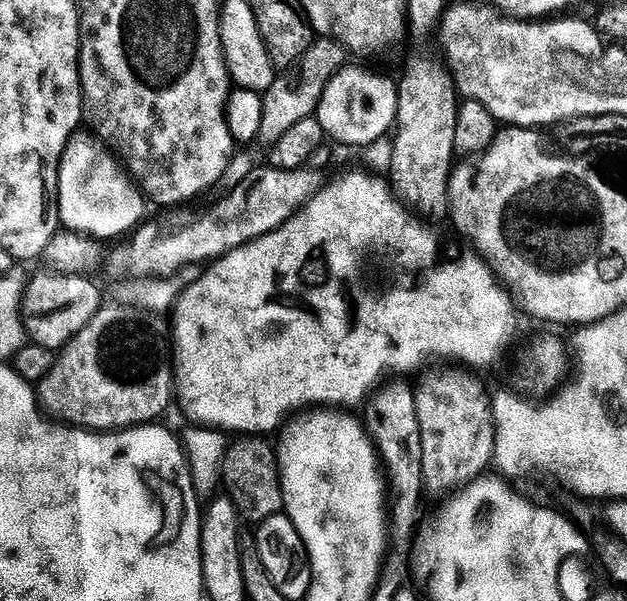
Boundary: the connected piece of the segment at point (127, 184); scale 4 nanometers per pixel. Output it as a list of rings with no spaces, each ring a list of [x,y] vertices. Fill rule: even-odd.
[[[79,132],[67,143],[63,161],[59,163],[59,221],[68,231],[82,234],[88,239],[119,237],[122,239],[132,233],[131,228],[142,218],[143,202],[145,203],[144,195],[129,177],[120,159],[94,134]]]

